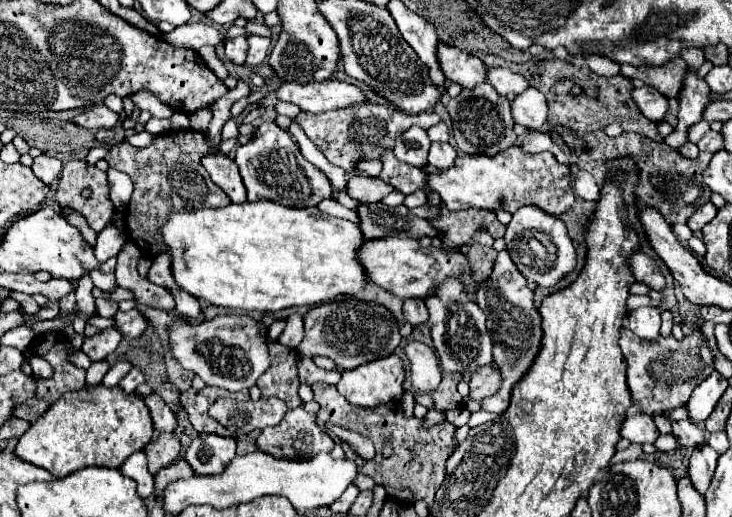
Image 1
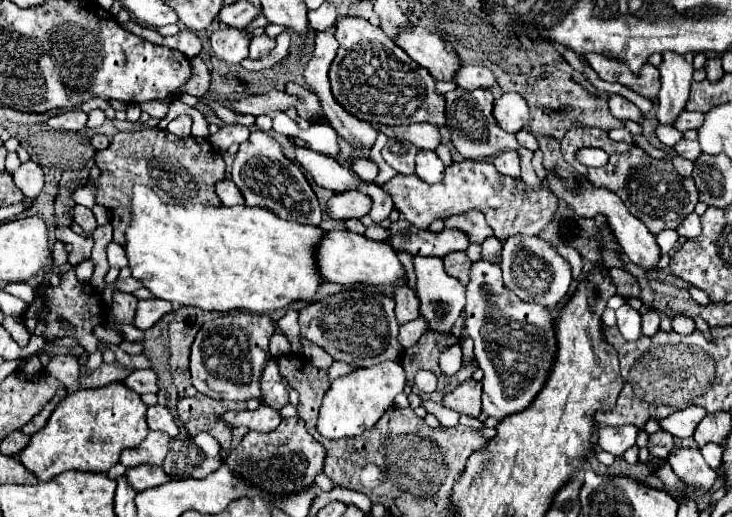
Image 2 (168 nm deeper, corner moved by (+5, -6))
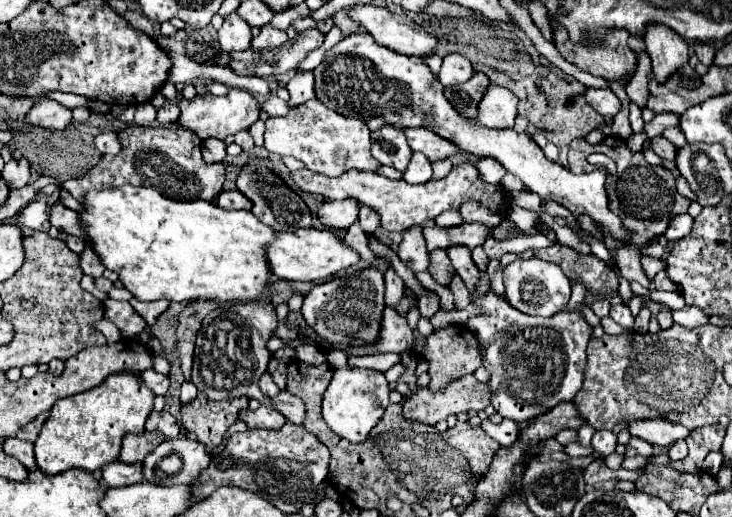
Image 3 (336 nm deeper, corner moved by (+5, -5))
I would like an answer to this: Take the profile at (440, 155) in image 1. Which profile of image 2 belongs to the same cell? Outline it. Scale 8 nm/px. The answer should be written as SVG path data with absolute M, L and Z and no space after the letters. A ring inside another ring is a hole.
M418 151L416 157L416 175L426 183L438 183L444 179L446 165L436 155L436 151Z

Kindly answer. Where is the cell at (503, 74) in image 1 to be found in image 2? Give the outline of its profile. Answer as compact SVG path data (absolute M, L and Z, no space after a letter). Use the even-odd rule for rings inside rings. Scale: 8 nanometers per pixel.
M464 63L454 79L462 89L466 91L474 91L474 89L494 89L498 87L498 81L494 77L494 73L488 67L482 65L470 65Z

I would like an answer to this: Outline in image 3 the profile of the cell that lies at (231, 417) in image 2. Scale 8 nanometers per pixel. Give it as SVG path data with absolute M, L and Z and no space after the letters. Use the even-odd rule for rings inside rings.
M260 406L258 410L242 410L240 420L244 420L248 428L280 428L286 424L286 418L272 406Z

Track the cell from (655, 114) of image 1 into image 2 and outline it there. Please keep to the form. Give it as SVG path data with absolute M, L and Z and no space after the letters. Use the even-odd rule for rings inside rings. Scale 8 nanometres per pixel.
M610 95L608 105L610 105L610 111L612 111L614 117L624 119L624 121L642 123L642 111L632 101L628 101L626 97L622 97L622 95Z

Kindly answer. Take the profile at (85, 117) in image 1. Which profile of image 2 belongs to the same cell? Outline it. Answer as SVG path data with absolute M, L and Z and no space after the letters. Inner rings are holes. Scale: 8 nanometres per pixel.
M80 109L66 111L66 113L60 113L52 119L48 119L50 127L62 129L62 131L82 131L82 129L86 129L86 123L88 123L88 113L84 113Z

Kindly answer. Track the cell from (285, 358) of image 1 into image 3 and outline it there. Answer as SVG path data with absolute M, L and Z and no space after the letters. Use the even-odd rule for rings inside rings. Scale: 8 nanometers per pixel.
M262 374L258 386L260 386L260 392L262 392L264 396L268 396L268 398L274 398L274 396L280 392L280 388L272 382L272 378L270 378L268 374Z

